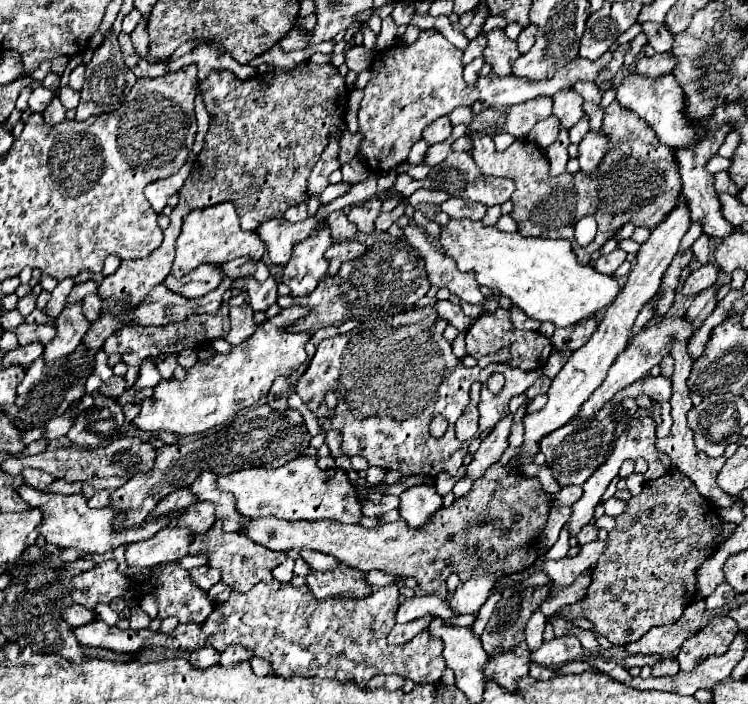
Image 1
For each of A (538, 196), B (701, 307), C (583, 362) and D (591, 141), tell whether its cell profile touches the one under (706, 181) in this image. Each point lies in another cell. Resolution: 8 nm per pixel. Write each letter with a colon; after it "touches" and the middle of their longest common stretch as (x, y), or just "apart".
A: touches (678, 171)
B: apart
C: touches (688, 209)
D: apart

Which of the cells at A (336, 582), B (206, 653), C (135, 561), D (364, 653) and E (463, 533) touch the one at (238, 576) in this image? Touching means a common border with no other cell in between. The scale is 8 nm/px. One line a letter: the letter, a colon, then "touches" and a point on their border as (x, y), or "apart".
A: apart
B: apart
C: touches (189, 544)
D: touches (252, 587)
E: touches (261, 544)

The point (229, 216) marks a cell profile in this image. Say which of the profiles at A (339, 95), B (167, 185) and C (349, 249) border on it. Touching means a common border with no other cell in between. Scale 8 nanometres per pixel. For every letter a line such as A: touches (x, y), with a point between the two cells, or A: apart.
A: touches (206, 207)
B: apart
C: apart

